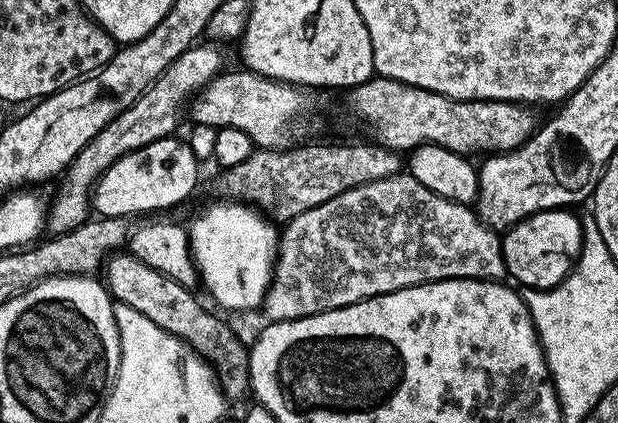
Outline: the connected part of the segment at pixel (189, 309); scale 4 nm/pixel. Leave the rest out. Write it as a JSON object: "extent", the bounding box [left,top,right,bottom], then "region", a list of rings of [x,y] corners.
{"extent":[103,254,250,402],"region":[[[132,254],[114,255],[104,265],[104,272],[103,283],[117,304],[125,304],[137,310],[163,330],[178,336],[211,365],[217,382],[225,393],[226,401],[233,402],[250,395],[249,348],[241,345],[241,340],[233,333],[232,326],[227,321],[220,320],[216,311],[208,312],[192,296],[194,293],[190,289],[167,278],[167,274],[139,262]]]}

